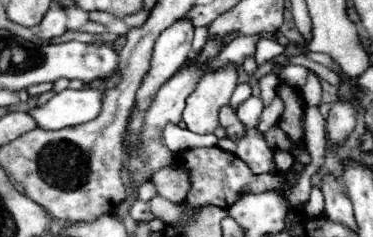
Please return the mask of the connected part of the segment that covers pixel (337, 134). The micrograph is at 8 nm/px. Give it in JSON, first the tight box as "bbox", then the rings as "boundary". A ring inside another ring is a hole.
{"bbox":[327,100,357,144],"boundary":[[[337,100],[327,118],[327,132],[329,132],[329,142],[341,144],[351,130],[357,126],[357,106],[351,100]]]}

